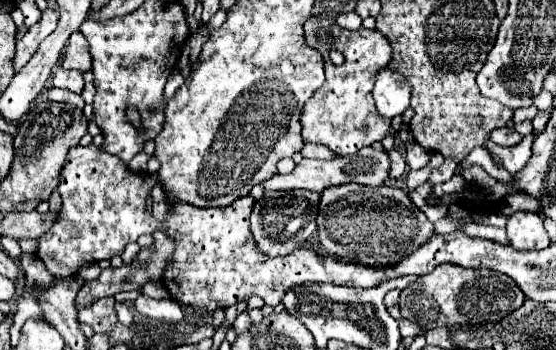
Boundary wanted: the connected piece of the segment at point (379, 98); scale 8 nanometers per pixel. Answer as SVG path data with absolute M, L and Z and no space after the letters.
M384 68L374 84L374 102L380 116L392 120L410 106L410 84L396 72Z

